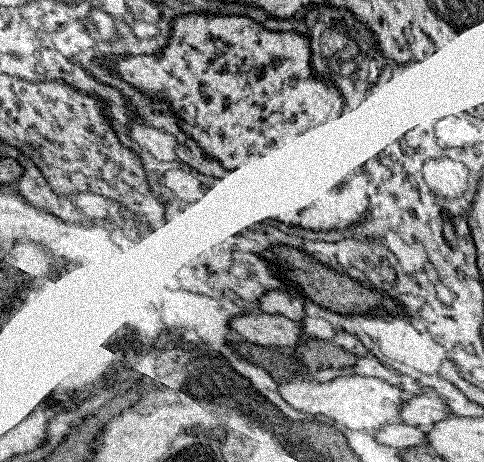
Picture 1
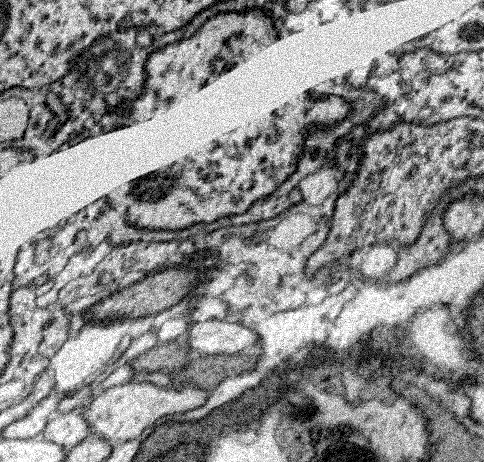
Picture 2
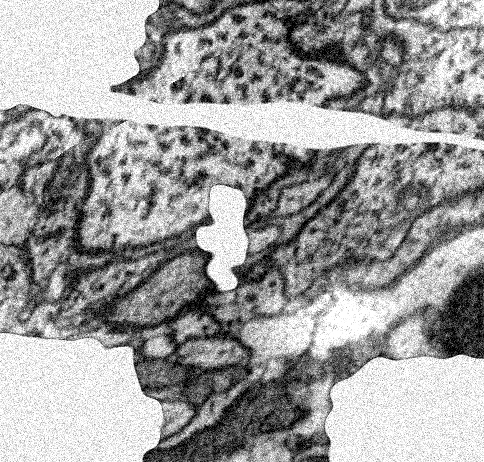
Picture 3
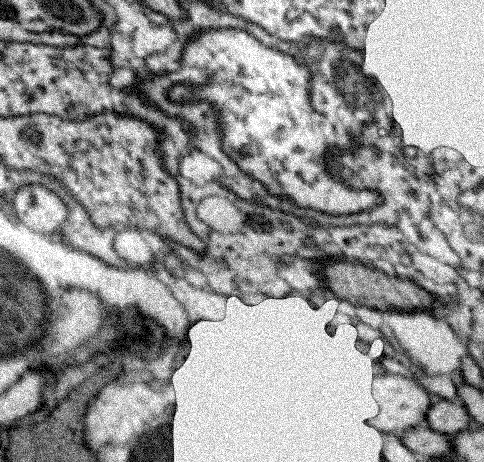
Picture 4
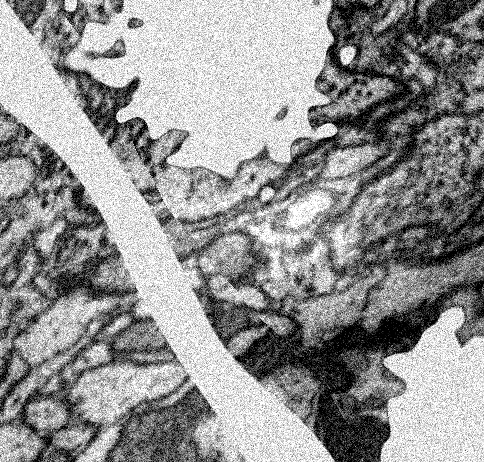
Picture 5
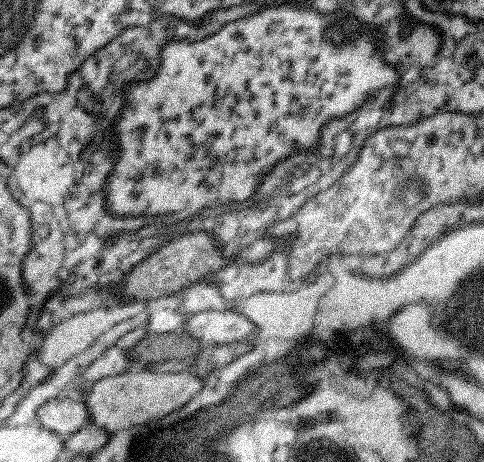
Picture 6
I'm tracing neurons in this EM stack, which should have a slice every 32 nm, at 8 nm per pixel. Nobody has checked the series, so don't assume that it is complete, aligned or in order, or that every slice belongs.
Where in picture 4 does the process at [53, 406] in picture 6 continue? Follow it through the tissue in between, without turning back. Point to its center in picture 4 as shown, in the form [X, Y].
[449, 418]

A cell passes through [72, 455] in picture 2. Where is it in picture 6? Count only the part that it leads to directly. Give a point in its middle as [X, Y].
[88, 439]

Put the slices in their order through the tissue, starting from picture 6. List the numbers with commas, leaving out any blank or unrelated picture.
6, 3, 5, 1, 2, 4

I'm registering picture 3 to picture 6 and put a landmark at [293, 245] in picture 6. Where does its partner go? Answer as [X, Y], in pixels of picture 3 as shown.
[293, 267]

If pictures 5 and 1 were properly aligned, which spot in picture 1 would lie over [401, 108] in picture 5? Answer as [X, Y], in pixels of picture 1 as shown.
[98, 82]

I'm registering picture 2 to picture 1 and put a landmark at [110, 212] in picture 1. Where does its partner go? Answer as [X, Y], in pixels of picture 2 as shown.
[361, 267]

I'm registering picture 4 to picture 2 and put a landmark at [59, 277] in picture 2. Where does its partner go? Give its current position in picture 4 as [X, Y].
[454, 258]

